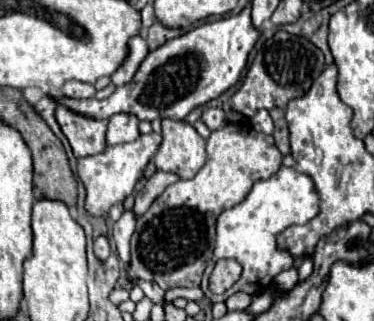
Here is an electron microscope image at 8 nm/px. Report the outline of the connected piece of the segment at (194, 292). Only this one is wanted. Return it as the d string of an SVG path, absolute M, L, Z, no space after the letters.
M177 287L166 293L166 299L172 301L176 298L184 298L187 301L199 301L204 297L204 293L200 287L182 288Z

